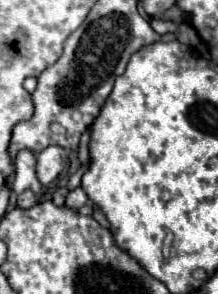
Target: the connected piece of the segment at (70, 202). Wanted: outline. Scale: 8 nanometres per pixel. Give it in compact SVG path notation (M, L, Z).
M75 188L75 190L71 190L71 192L67 194L65 204L67 204L69 208L77 208L77 210L79 210L87 200L89 200L89 198L87 198L87 194L83 192L83 188Z

